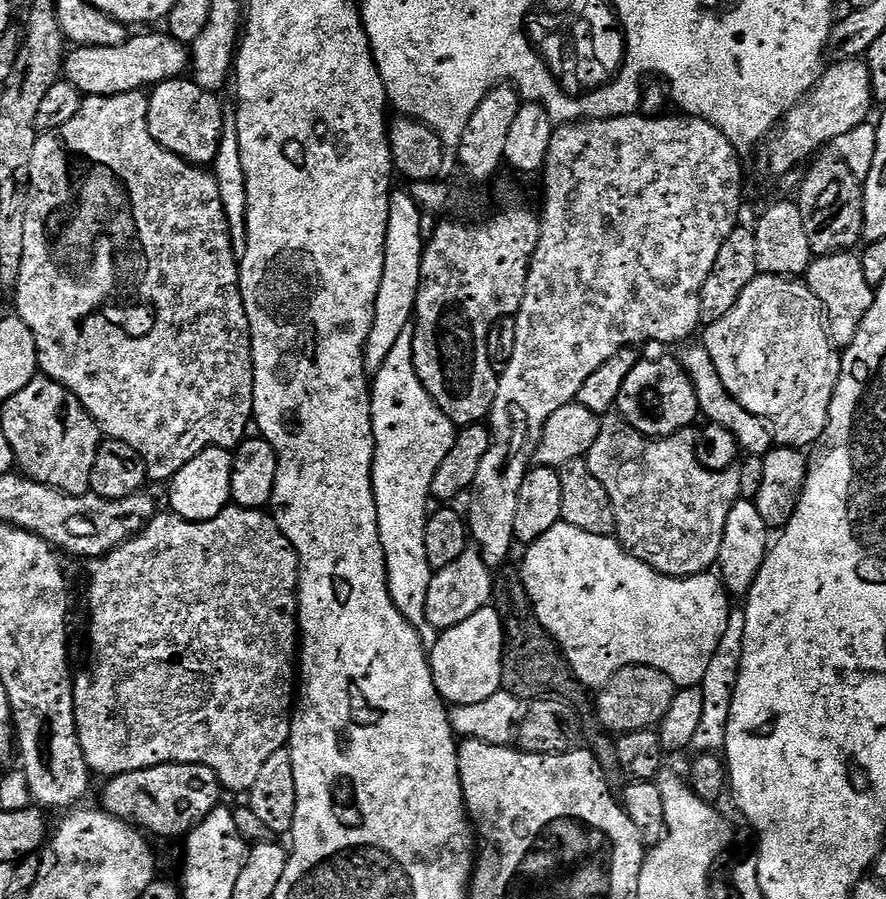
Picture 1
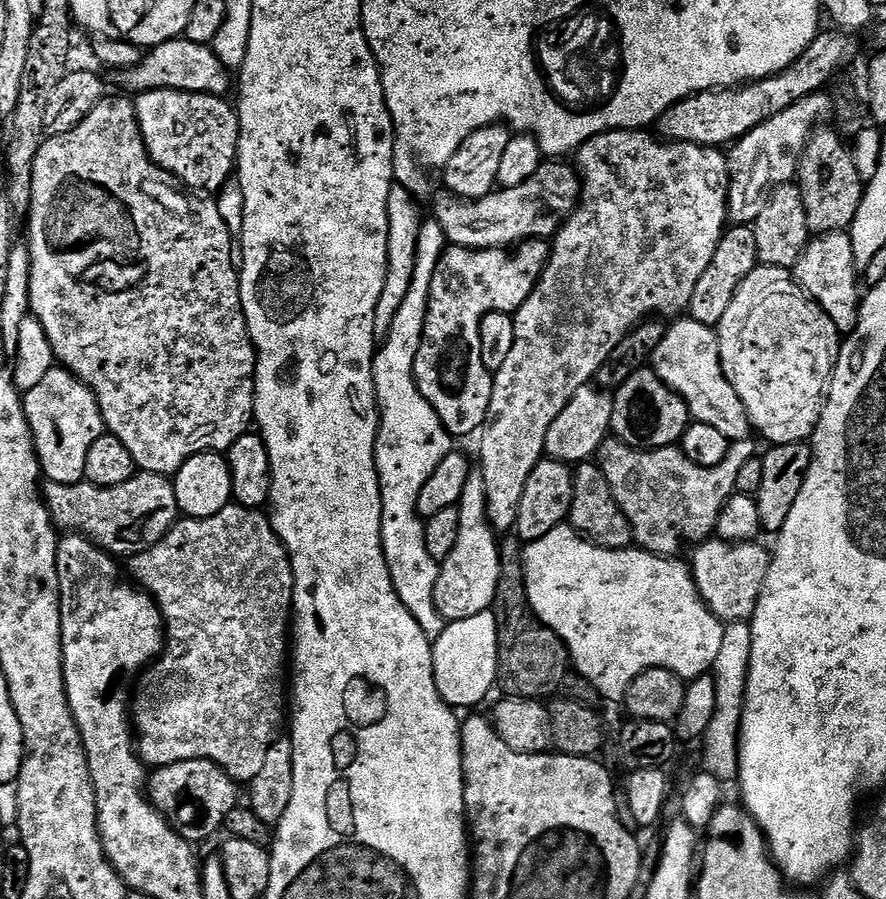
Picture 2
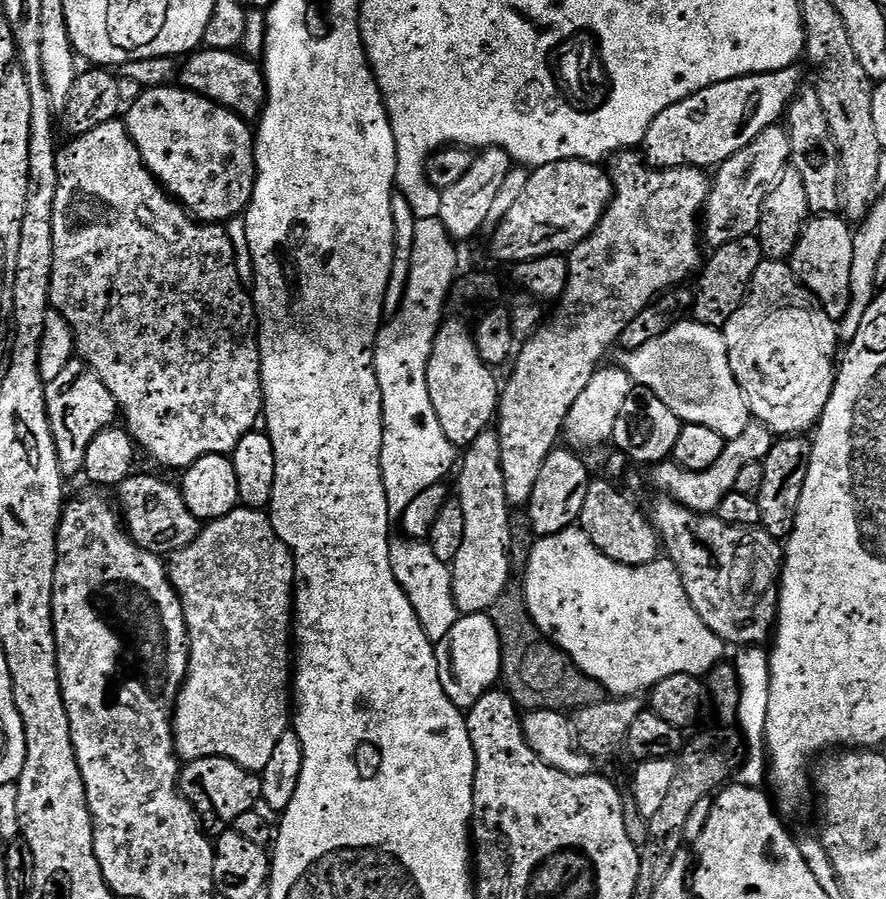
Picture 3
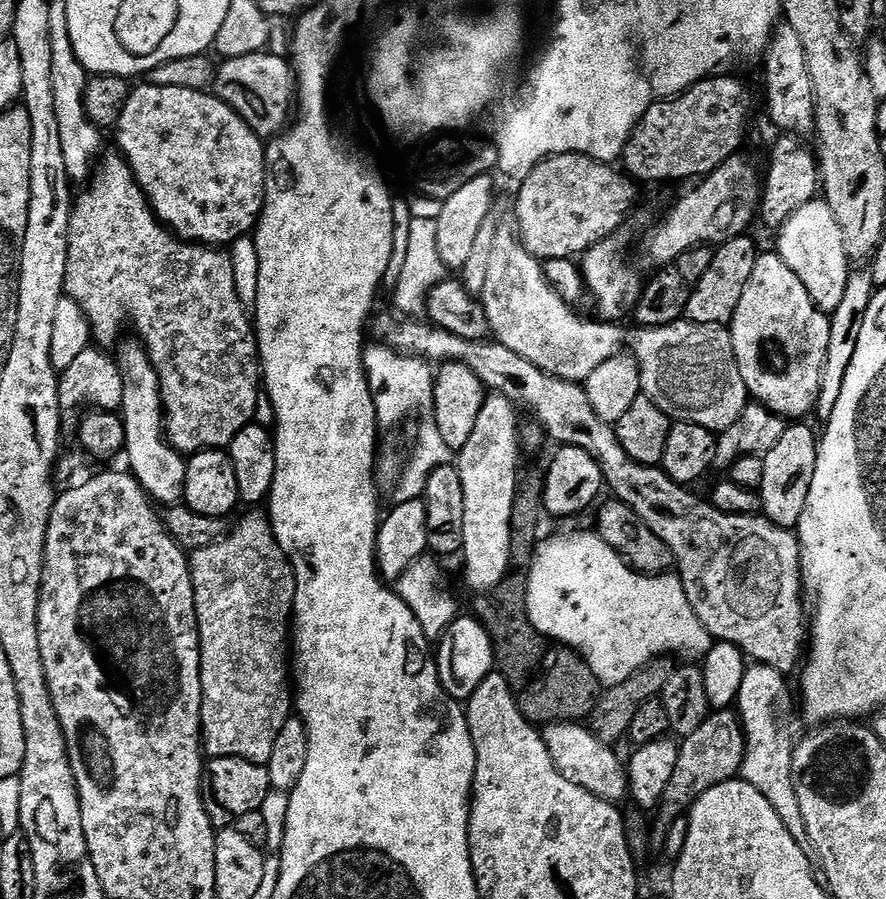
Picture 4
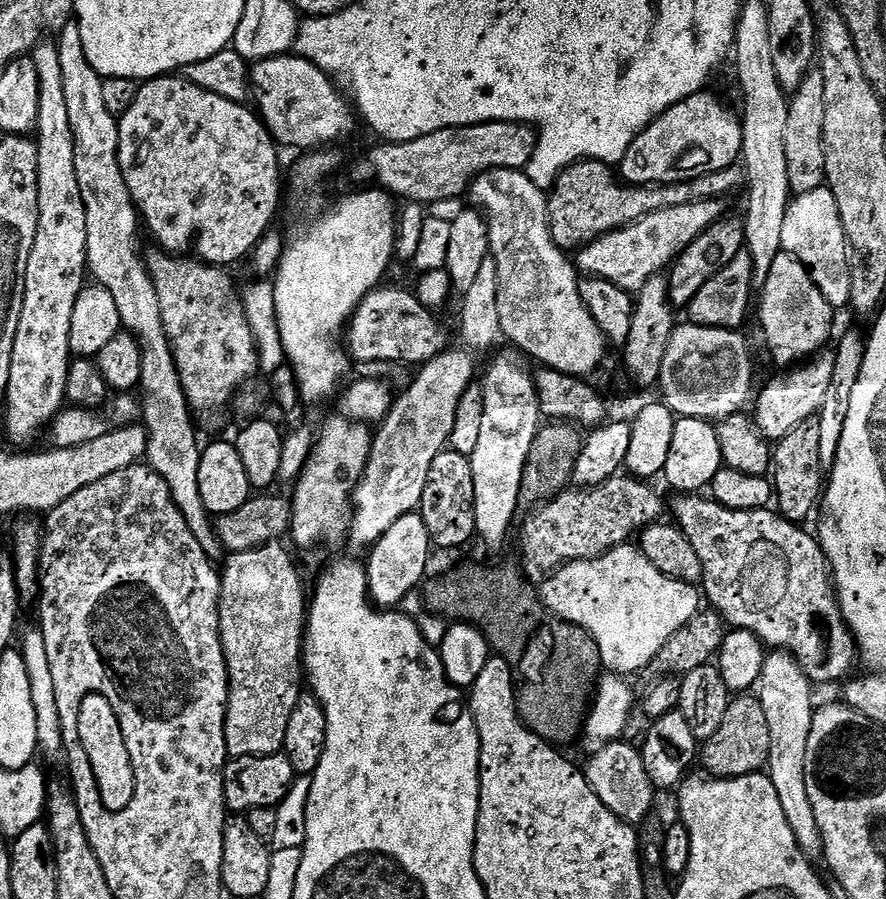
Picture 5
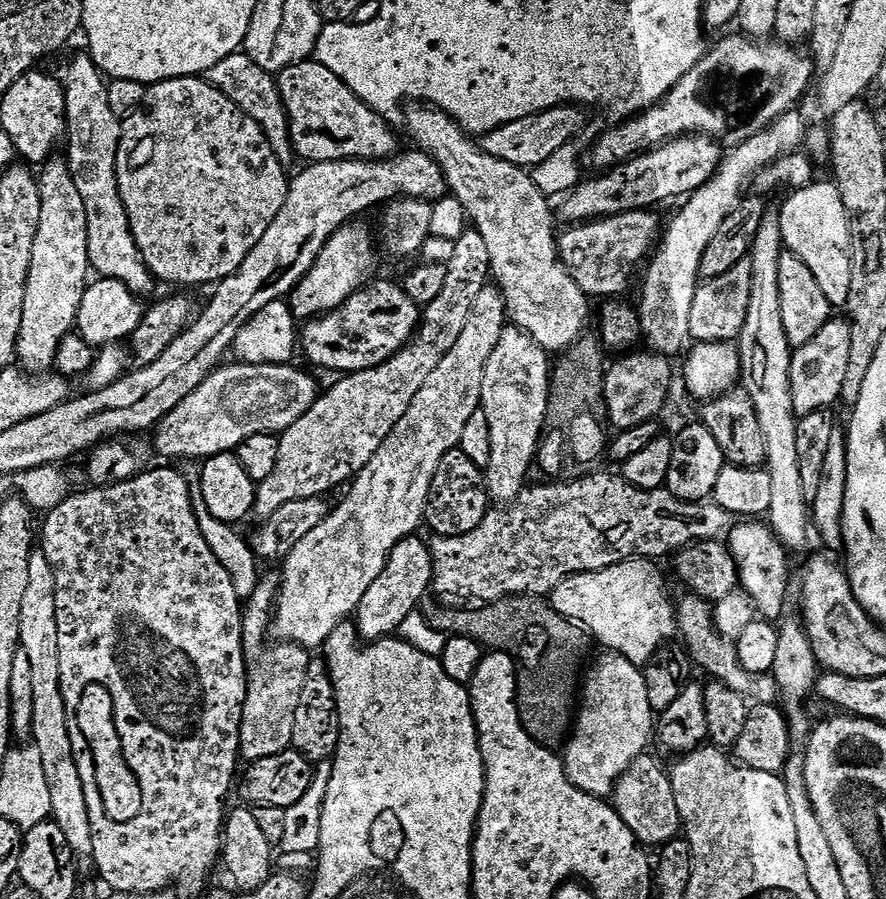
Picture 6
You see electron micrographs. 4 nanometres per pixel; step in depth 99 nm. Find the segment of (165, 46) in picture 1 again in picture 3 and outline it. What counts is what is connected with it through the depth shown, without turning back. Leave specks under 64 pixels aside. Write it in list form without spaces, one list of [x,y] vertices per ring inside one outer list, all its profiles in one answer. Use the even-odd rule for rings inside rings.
[[[201,47],[183,61],[178,72],[178,80],[188,91],[196,92],[224,108],[230,108],[245,120],[252,122],[264,110],[268,98],[268,85],[261,65],[257,61],[255,64],[254,61],[239,56],[240,54],[239,51],[226,48]]]

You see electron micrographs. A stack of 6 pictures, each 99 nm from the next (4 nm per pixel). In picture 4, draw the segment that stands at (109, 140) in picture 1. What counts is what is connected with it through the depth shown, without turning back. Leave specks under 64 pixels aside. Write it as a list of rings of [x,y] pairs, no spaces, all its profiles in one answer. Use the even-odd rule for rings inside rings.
[[[131,171],[106,172],[100,180],[96,181],[89,192],[79,193],[75,201],[72,217],[70,218],[70,230],[68,231],[68,262],[66,264],[66,278],[64,279],[64,291],[69,297],[77,300],[84,308],[91,323],[95,339],[112,340],[120,323],[129,316],[140,327],[139,335],[146,341],[146,347],[152,357],[152,364],[157,368],[160,375],[160,385],[165,394],[166,407],[166,432],[169,437],[176,436],[175,443],[185,453],[192,454],[197,450],[224,450],[231,445],[231,442],[245,426],[253,423],[256,407],[262,400],[262,365],[260,362],[260,346],[256,343],[256,334],[253,321],[250,319],[250,312],[246,305],[239,300],[238,290],[234,282],[234,266],[232,257],[227,251],[217,250],[212,246],[205,246],[199,242],[185,242],[177,238],[161,221],[152,206],[148,197],[144,195],[144,189],[140,187],[136,177]]]

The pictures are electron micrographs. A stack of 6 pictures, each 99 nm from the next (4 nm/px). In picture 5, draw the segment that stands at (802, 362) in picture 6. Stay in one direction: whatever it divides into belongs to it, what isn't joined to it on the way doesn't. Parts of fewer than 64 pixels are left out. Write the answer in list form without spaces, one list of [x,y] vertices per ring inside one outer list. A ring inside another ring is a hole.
[[[821,350],[803,366],[792,366],[785,372],[788,372],[785,376],[774,377],[756,400],[754,423],[770,442],[781,440],[794,427],[802,426],[806,418],[819,413],[822,402],[826,402],[826,393],[830,391],[830,378],[834,376],[834,355],[831,351]]]

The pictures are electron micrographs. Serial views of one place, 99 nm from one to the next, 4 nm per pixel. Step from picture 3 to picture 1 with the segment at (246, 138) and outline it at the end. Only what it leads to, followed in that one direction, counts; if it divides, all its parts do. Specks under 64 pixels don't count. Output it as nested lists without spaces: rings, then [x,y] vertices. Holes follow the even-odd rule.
[[[192,78],[167,80],[155,85],[148,96],[150,134],[162,147],[178,154],[183,160],[197,166],[215,165],[226,119],[220,98],[217,93],[198,86]]]

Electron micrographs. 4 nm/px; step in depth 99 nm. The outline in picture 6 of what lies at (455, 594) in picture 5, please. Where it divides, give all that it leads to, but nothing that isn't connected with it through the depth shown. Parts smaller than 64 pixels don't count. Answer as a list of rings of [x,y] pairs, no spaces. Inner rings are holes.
[[[432,594],[420,602],[418,611],[430,627],[445,634],[476,640],[485,649],[504,652],[515,660],[521,673],[536,672],[536,680],[522,674],[516,678],[520,722],[527,727],[530,738],[543,748],[563,749],[574,724],[574,705],[582,680],[580,667],[588,656],[589,633],[581,625],[555,612],[547,599],[538,596],[503,596],[495,602],[473,607],[476,608],[473,612],[440,608],[439,603],[441,601]]]

